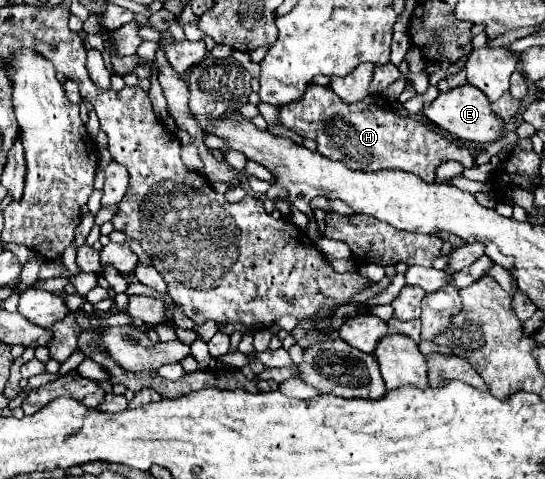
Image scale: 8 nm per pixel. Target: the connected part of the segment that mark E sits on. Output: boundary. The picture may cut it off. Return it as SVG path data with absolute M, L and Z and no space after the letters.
M470 84L452 88L448 92L438 92L438 96L428 106L422 108L422 114L436 126L444 128L446 132L450 132L462 140L474 142L474 144L482 144L482 146L492 144L502 134L500 120L498 120L498 116L492 114L488 98L476 86L470 86Z

